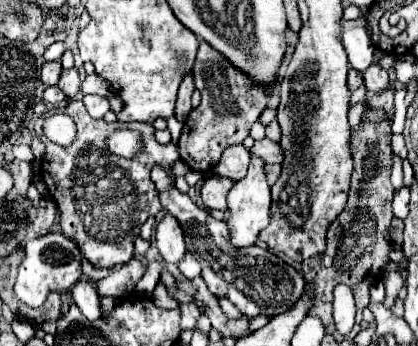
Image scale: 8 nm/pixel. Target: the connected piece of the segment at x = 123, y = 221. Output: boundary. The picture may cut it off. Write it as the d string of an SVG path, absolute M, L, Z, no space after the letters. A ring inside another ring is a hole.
M80 100L70 102L66 108L44 112L36 120L34 132L46 144L46 154L42 158L40 172L50 196L56 200L60 212L58 224L62 234L72 238L84 252L86 260L98 268L118 268L126 264L134 256L134 238L140 234L140 226L150 216L162 210L158 192L154 190L154 182L150 180L150 170L154 164L168 168L172 162L176 162L180 158L176 144L158 144L154 138L154 126L150 124L108 124L104 120L96 120L88 114ZM52 112L64 112L72 116L78 126L74 142L66 148L52 144L42 132L44 118L48 118ZM120 128L138 130L142 136L144 148L134 158L114 156L106 148L106 138Z

